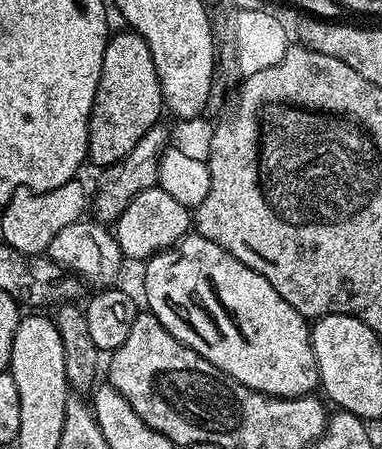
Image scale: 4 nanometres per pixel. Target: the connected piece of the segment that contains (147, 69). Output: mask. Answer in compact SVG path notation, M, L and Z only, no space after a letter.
M135 31L114 32L103 51L103 71L99 75L99 87L95 91L95 103L89 116L89 156L97 167L114 165L151 131L153 125L162 120L165 96L161 90L161 80L155 71L155 59L151 59L151 47Z

